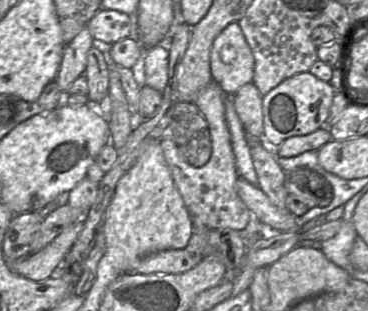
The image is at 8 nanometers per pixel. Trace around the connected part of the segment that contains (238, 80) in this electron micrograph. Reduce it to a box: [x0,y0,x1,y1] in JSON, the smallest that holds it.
[210,22,254,96]

